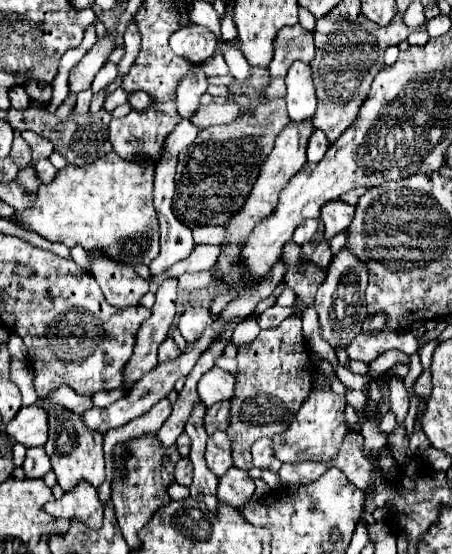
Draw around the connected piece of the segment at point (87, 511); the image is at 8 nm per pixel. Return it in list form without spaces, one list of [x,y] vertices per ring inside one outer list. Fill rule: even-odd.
[[[79,484],[63,498],[49,502],[45,506],[45,512],[55,518],[65,518],[65,520],[75,518],[91,530],[99,530],[103,524],[103,506],[99,502],[97,490],[91,484]]]

